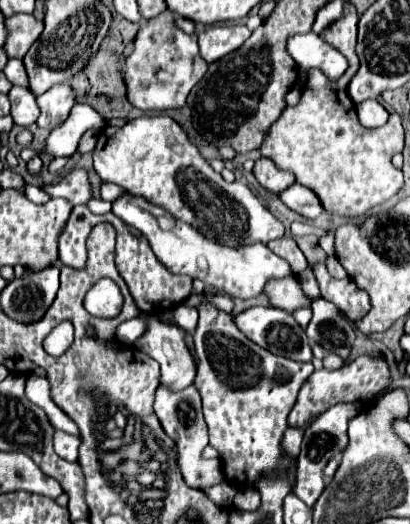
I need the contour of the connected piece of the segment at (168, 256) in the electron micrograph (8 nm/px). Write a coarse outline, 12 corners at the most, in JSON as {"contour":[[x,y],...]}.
{"contour":[[127,193],[113,213],[171,273],[257,297],[289,263],[263,243],[221,245]]}

